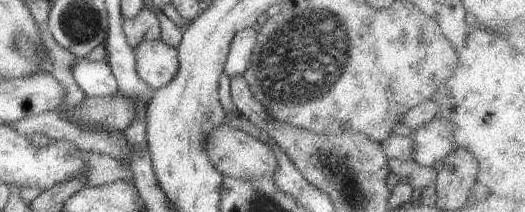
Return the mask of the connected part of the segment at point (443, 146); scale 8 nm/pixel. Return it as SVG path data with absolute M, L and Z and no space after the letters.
M437 118L430 120L417 129L414 138L414 161L420 166L434 166L456 148L454 128L448 120Z

